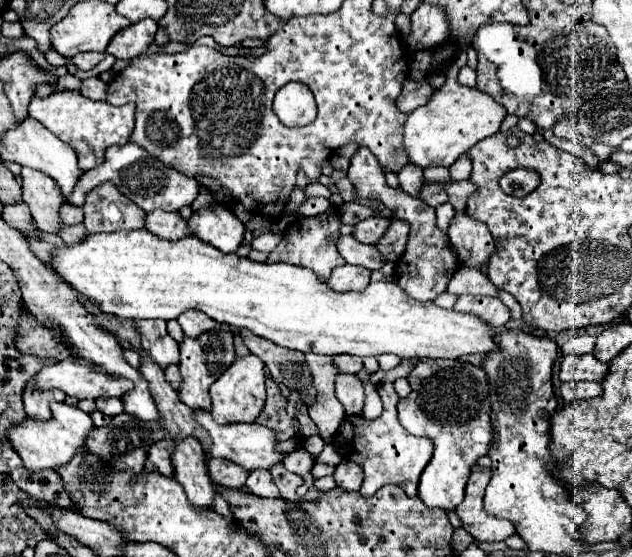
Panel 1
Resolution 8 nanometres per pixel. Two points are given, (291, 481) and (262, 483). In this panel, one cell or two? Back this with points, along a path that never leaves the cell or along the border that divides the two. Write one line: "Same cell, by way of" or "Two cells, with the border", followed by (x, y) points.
Two cells, with the border (269, 470), (271, 472), (271, 477), (273, 478), (275, 485), (278, 487), (280, 498)

